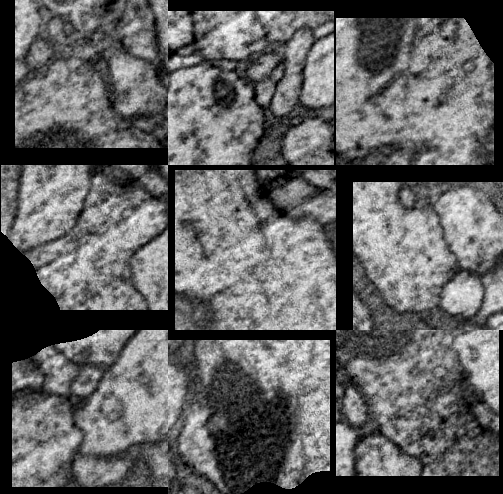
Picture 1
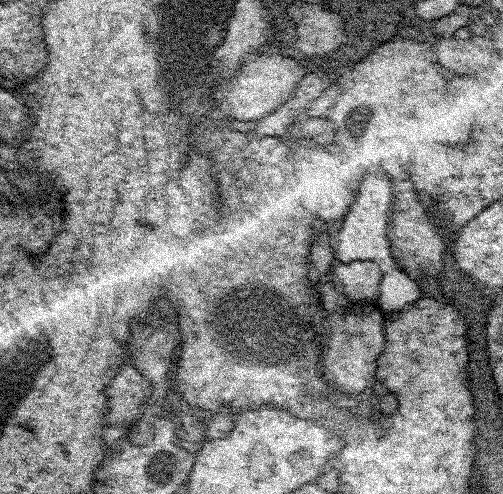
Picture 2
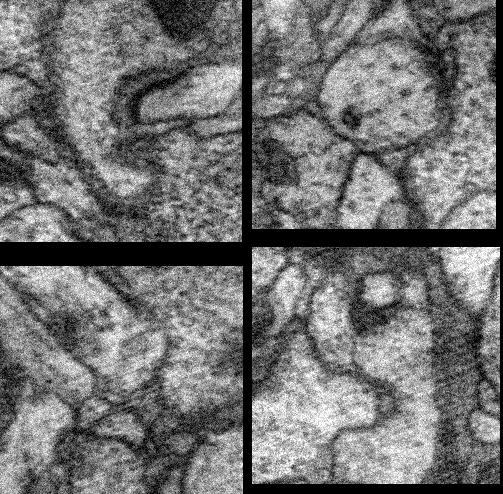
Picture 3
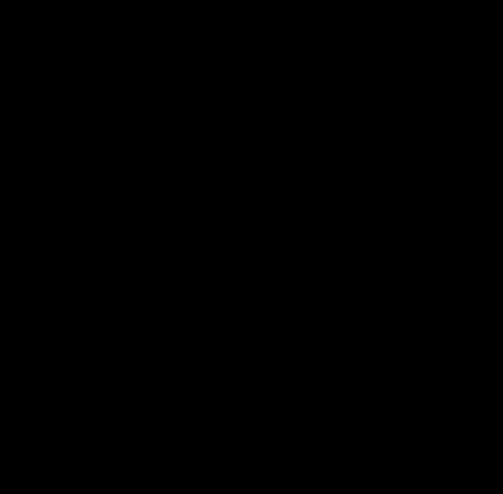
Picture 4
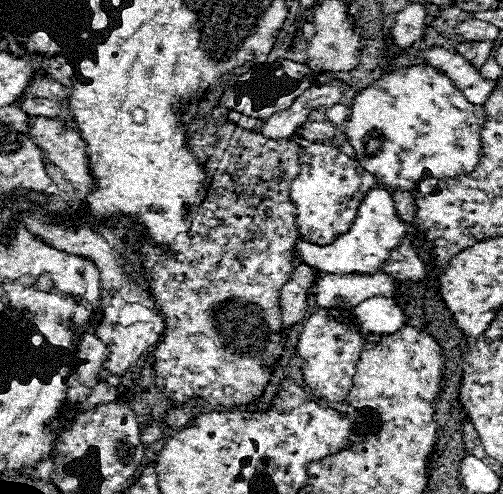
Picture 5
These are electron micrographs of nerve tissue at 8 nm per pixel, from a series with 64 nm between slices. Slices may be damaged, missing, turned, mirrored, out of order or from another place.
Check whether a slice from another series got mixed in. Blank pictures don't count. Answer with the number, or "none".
none

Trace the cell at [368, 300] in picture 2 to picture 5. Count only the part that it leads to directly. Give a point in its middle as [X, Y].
[345, 292]

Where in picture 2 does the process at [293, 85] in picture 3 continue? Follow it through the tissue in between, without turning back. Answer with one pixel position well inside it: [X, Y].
[323, 109]

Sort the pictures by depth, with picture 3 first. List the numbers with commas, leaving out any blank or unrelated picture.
3, 5, 1, 2

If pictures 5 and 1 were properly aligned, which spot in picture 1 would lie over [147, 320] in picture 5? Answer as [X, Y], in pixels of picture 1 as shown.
[132, 107]

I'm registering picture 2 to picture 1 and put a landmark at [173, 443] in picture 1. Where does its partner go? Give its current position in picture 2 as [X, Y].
[261, 43]

